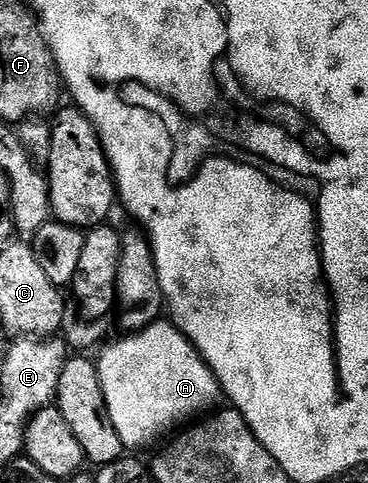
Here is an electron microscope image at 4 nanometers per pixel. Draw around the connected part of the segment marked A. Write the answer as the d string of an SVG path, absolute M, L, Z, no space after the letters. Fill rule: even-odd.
M158 320L135 334L121 336L102 352L95 365L109 419L122 447L129 452L137 452L133 450L141 450L160 438L168 439L190 420L212 411L217 398L222 397L209 366L184 334L165 320Z

